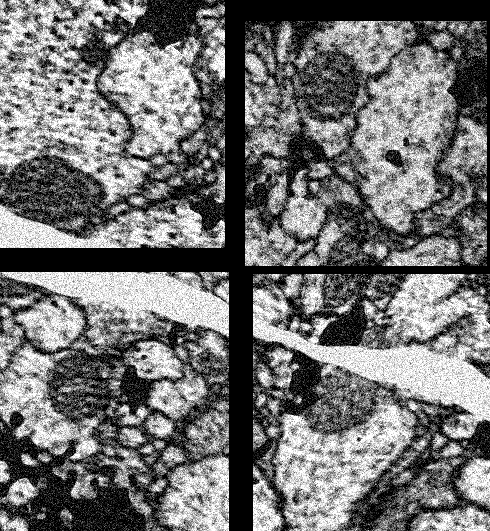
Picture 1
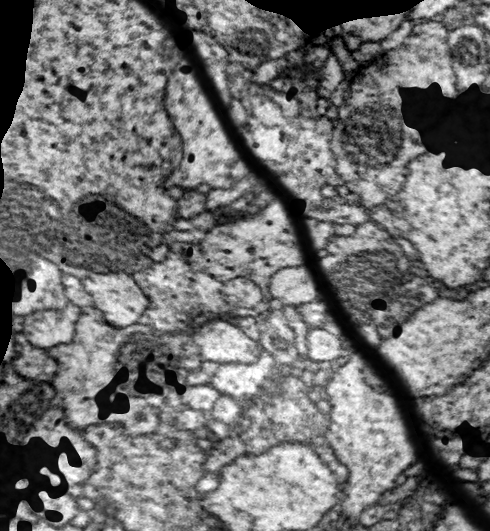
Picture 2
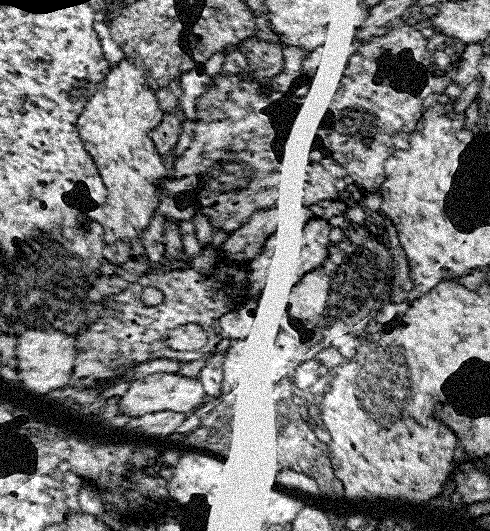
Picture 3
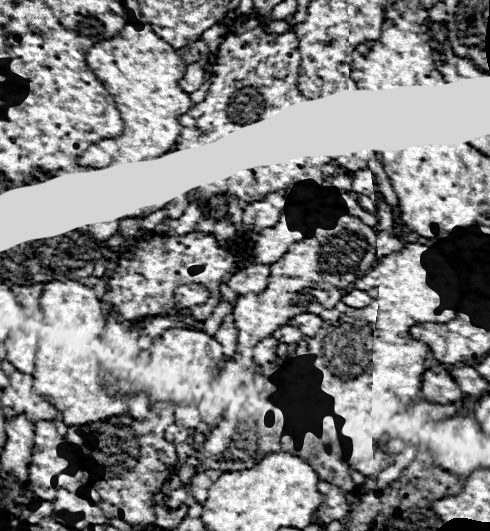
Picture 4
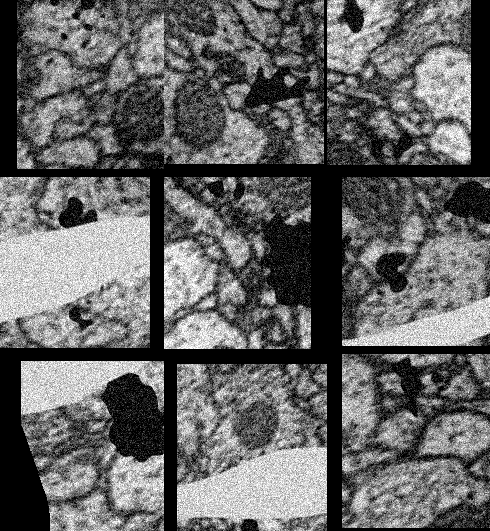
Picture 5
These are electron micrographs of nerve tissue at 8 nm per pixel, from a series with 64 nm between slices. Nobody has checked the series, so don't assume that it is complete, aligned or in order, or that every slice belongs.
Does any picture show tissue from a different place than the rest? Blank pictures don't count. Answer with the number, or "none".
none

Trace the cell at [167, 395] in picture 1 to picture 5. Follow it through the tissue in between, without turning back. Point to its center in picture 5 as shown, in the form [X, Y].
[80, 153]

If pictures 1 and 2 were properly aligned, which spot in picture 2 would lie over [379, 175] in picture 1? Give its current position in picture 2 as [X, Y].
[429, 224]

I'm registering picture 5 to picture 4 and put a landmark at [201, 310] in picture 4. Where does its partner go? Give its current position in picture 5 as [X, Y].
[38, 77]

